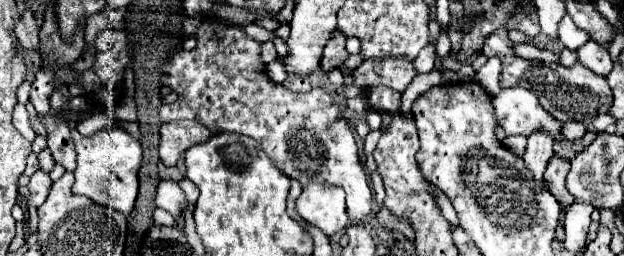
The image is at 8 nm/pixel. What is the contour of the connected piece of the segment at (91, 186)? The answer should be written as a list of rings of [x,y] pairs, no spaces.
[[[103,128],[97,130],[93,136],[81,136],[77,130],[71,130],[71,138],[77,152],[73,192],[83,194],[93,202],[111,206],[123,214],[129,214],[135,206],[139,190],[139,168],[141,168],[139,140],[121,128]]]

